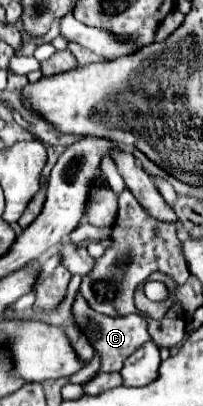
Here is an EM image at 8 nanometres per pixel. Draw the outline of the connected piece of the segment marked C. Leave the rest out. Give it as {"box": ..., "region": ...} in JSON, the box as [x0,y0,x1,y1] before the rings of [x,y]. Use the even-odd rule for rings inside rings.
{"box":[72,292,150,372],"region":[[[80,292],[76,294],[74,304],[72,304],[72,320],[80,328],[80,332],[90,340],[92,348],[100,356],[100,370],[104,370],[104,372],[118,372],[120,366],[124,364],[124,360],[136,348],[140,348],[142,344],[146,344],[150,340],[144,316],[140,316],[140,314],[128,314],[128,316],[112,318],[112,316],[100,314],[100,312],[96,312],[96,310],[90,308],[90,304],[86,302],[86,298]]]}

